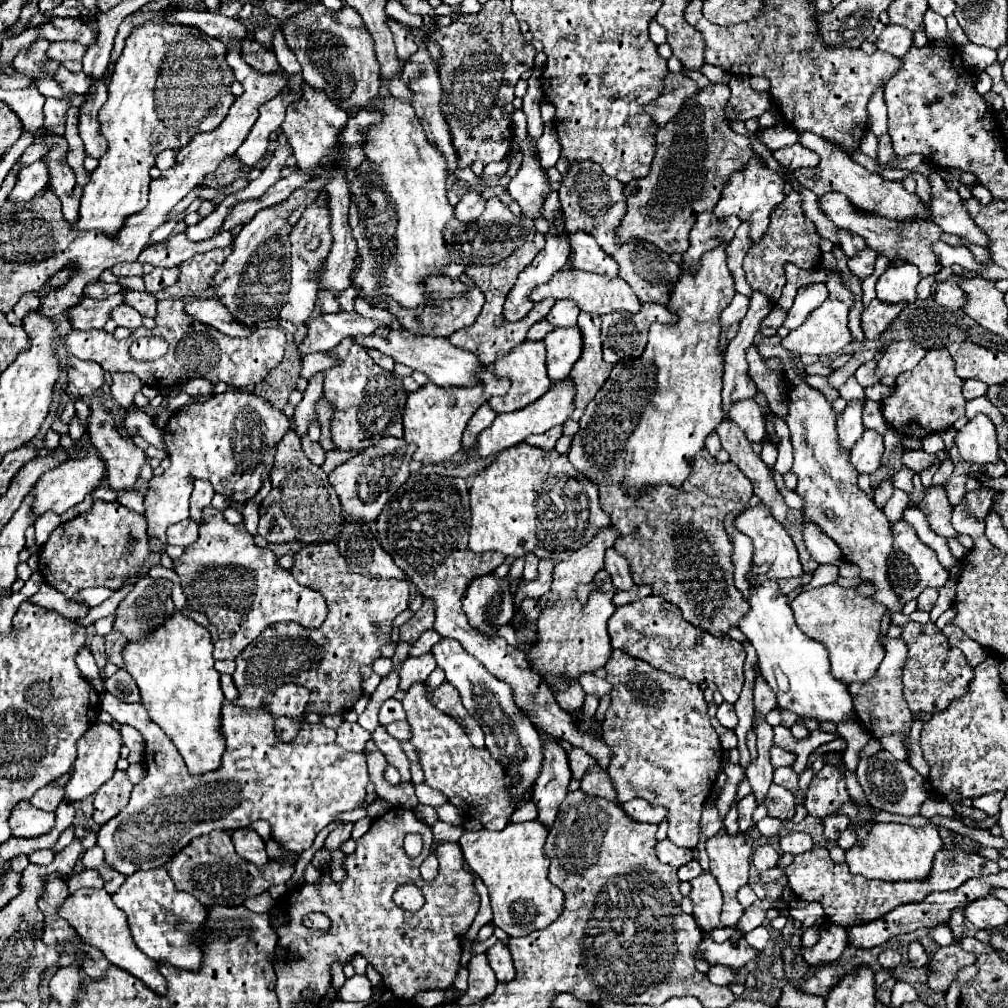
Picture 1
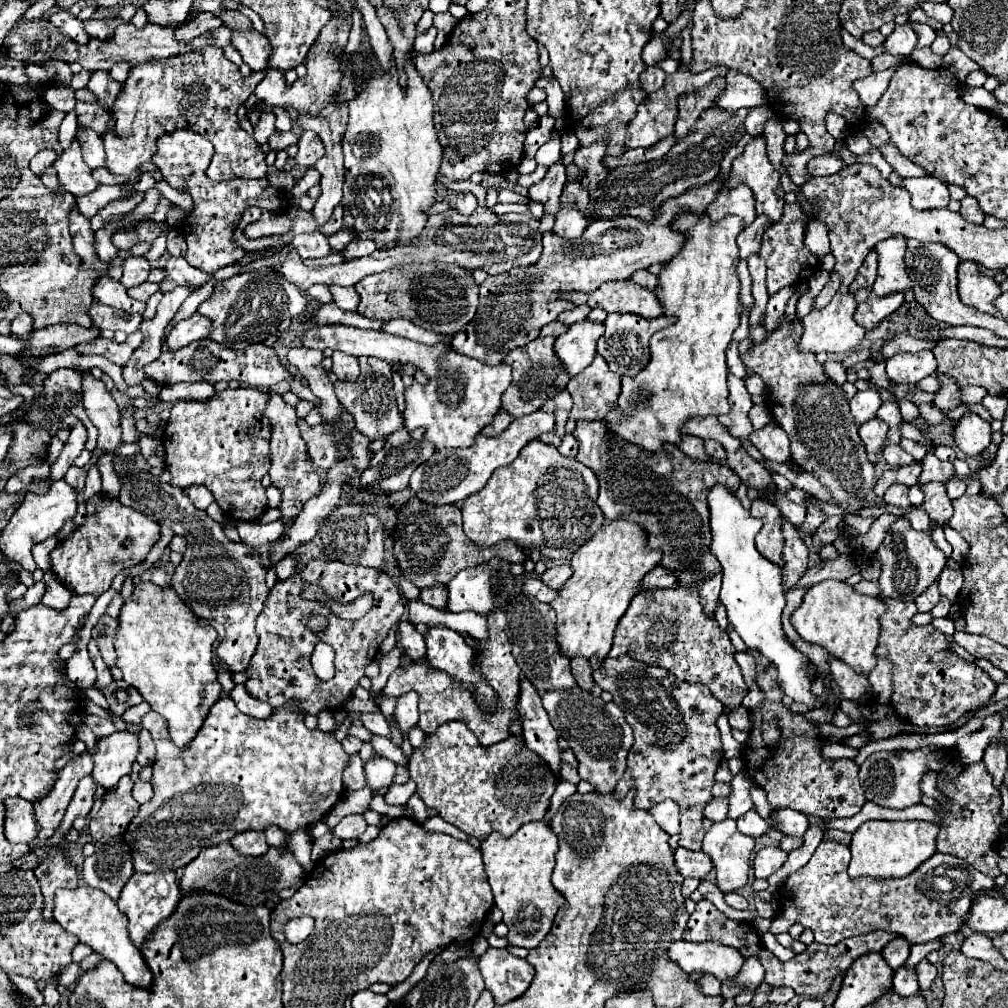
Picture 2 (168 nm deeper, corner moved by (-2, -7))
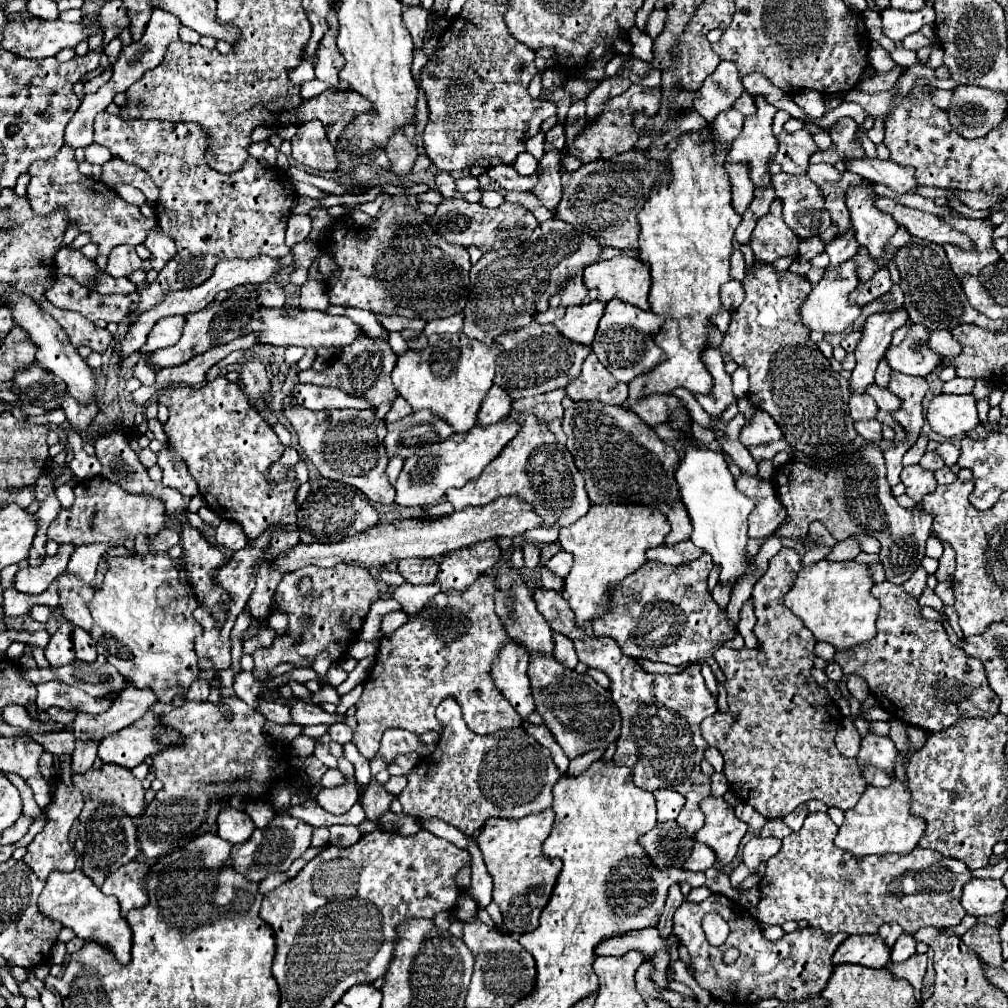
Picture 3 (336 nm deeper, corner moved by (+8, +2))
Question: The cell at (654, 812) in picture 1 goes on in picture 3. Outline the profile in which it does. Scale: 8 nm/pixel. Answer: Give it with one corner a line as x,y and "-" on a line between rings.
656,789
654,791
656,797
656,809
658,809
658,821
670,821
676,819
678,813
682,811
684,799
682,795
678,795
672,789

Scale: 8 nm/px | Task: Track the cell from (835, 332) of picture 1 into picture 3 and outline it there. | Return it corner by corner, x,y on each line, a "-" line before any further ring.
852,259
846,261
844,265
840,265
838,269
826,273
822,277
822,281
812,289
808,299
802,303
802,309
800,309
802,325
808,327
810,331
822,331
826,335
844,333
860,315
860,309
856,305
848,303
848,295
856,287
858,287
858,277
856,277
856,265
854,265

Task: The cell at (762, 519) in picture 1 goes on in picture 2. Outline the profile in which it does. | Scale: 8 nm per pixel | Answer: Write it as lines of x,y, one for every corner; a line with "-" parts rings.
764,498
752,500
750,508
752,516
764,522
762,530
756,534
756,548
758,552
774,564
784,566
782,562
782,548
784,548
784,534
782,534
782,514
780,510

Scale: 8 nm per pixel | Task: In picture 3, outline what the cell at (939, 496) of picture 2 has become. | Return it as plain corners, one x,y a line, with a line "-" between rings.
910,465
902,469
902,483
906,485
906,495
912,497
918,505
922,503
924,495
934,493
934,489
938,487
934,473
922,469
920,465

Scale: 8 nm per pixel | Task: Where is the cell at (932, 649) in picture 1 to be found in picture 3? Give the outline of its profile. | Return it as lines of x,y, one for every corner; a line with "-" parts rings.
882,581
872,587
872,595
880,601
880,613
876,619
878,633
874,639
850,651
836,653
834,661
842,667
844,675
854,673
864,677
878,705
886,709
892,717
934,733
954,725
958,719
964,717
992,717
994,713
998,713
998,695
990,691
990,683
986,679
986,669
982,667
982,663
966,655
962,649
954,647
948,641
948,633
942,627
942,623
920,617
918,601
912,595
908,595
902,585

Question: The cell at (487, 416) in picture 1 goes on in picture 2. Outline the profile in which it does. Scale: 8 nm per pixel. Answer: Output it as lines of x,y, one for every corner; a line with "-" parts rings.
500,410
500,412
494,416
492,424
488,424
488,428
484,428
484,434
500,434
500,432
504,432
504,430
510,426
512,420
514,420
514,418
512,418
508,412

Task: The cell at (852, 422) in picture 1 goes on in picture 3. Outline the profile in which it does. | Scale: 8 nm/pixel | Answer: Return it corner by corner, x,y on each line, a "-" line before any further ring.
904,309
894,313
874,313
866,319
862,339
856,347
856,367
850,377
852,391
866,393
866,387
874,385
874,371
884,357
884,351
892,343
892,333
908,321

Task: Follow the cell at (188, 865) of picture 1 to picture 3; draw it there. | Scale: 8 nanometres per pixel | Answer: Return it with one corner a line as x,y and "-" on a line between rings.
276,815
266,825
266,829
256,829
248,841
232,847
226,867
238,871
240,875
244,875
254,883
260,883
264,877
272,873
286,871
294,863
294,859
298,859
310,847
310,837
312,837
312,825
290,815

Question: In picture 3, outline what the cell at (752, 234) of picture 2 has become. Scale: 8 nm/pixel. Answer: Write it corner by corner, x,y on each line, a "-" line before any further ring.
768,187
768,189
756,189
754,191
754,199
752,199
750,207
748,207
754,213
754,219
760,219
762,215
766,215
770,211
770,205
772,205
774,197
776,195
774,195
772,187

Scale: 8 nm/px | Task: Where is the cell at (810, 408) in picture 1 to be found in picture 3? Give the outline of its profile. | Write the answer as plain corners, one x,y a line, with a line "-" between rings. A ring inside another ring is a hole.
756,263
754,275
746,275
742,285
746,291
746,299
736,311
732,311
730,329
724,335
720,349
724,353
730,353
732,361
748,369
750,373
748,399
752,401
754,407
772,415
772,419
778,423
778,427
784,433
784,439
796,451
800,451
816,465
834,461
838,457
838,447
842,445
850,447
858,433
854,431
854,423
848,415
848,399
850,399
848,381
842,379
840,373
836,373
830,367
830,361
810,341
810,331
806,331
806,327
800,323
800,305
812,291
812,285
808,283
806,277
800,277
788,271
782,275
776,275
772,265
758,265
758,263
-
826,429
832,429
832,437
826,433

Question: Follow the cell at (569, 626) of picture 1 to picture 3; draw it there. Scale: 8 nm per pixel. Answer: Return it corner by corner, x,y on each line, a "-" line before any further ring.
592,505
584,517
560,529
560,547
574,555
574,565
564,579
562,595
574,611
578,629
586,629
594,619
606,615
606,607
610,607
610,587
618,587
622,579
644,565
646,549
662,545
668,531
670,523
658,509
640,505

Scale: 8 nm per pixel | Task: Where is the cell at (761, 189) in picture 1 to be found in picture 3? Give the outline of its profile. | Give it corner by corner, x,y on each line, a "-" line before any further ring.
756,97
758,113
744,119
744,129
738,139
732,143
728,151
728,161
746,163
750,169
750,179
756,187
770,185
770,163
774,159
774,151
778,141
772,133
772,119
776,115
776,107
766,103
764,97

